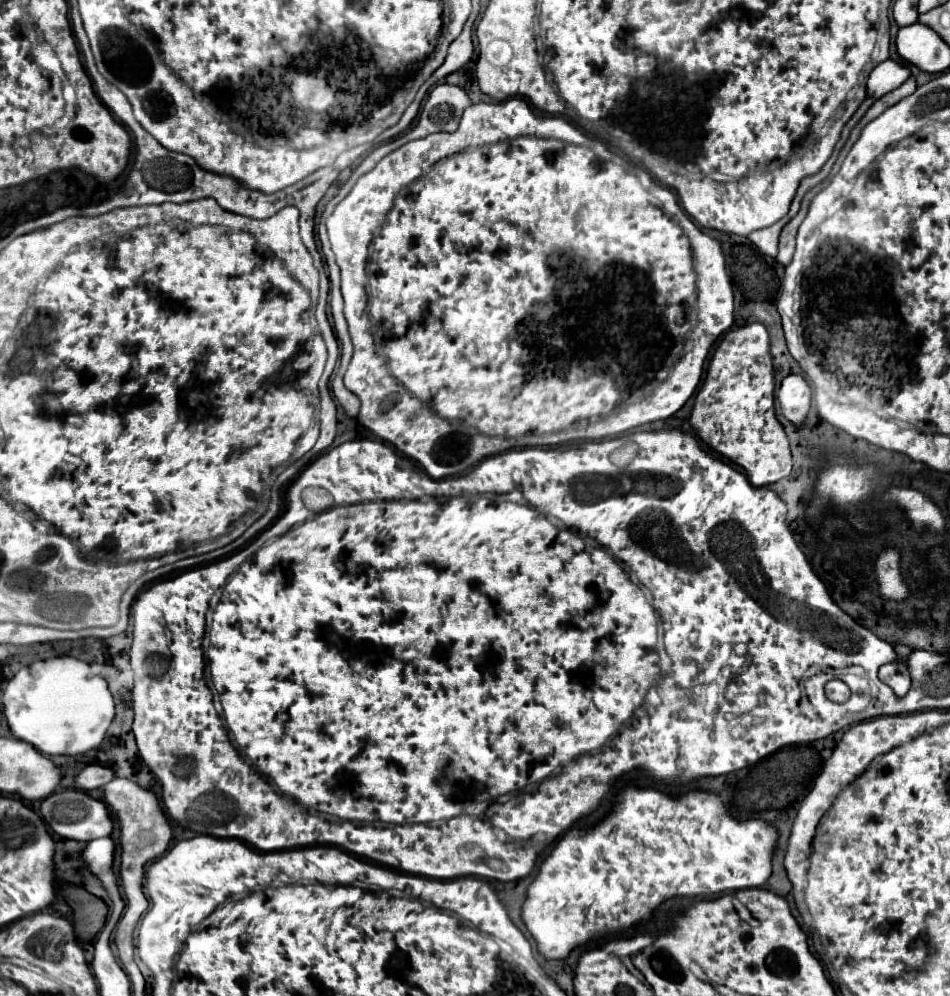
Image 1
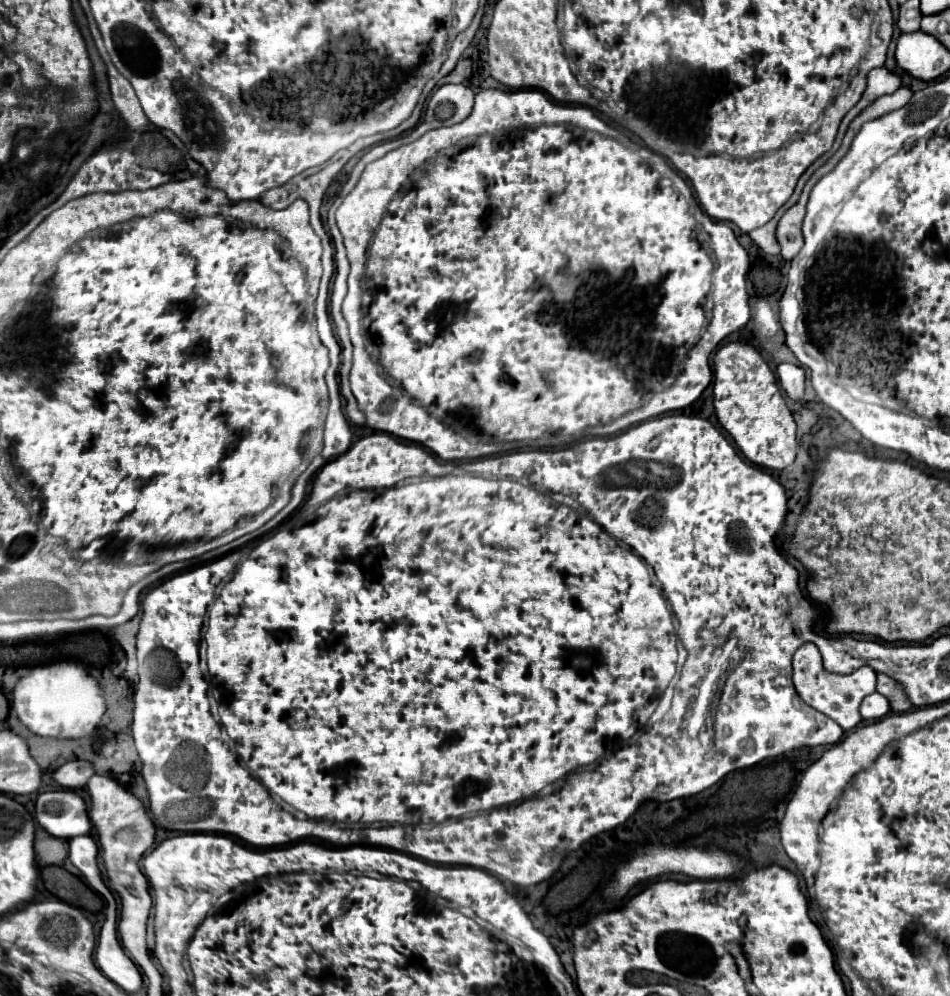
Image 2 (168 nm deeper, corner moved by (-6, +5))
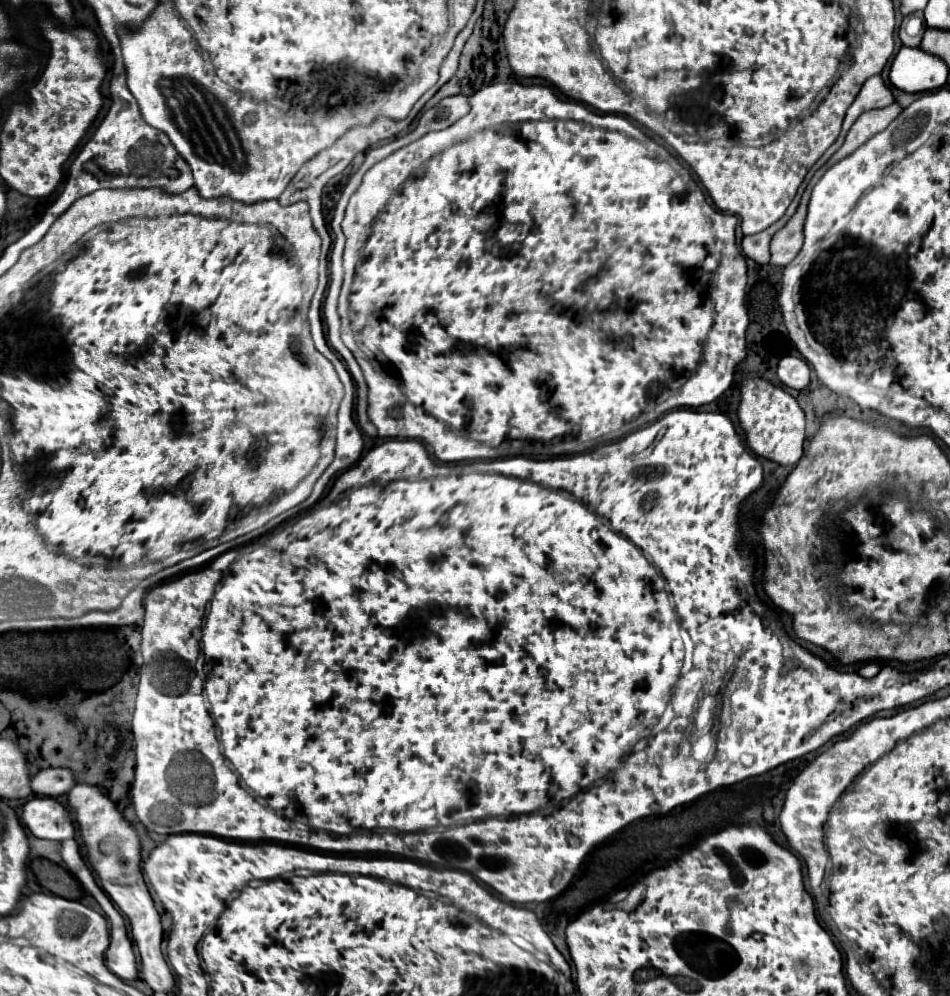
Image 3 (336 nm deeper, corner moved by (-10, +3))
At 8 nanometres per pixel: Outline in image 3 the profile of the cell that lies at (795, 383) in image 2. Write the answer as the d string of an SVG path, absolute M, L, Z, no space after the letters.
M784 355L778 363L778 379L792 389L804 389L810 381L810 367L800 357Z

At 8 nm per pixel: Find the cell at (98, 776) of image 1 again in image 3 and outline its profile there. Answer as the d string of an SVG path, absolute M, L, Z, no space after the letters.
M42 769L30 781L30 787L32 787L34 795L40 795L40 797L64 795L74 785L76 785L74 775L68 769Z

